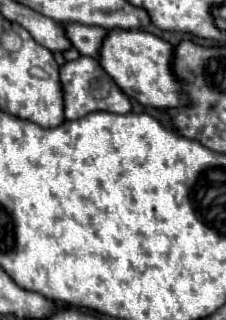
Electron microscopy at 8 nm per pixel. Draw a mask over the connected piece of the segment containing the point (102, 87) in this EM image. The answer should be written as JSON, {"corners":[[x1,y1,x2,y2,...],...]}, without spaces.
{"corners":[[82,56,78,60,66,62,60,68,60,80,64,86,64,114,66,120,76,120,82,118,90,112,116,112,116,114,128,114,132,110,130,98,120,90,120,86,106,74,106,70,100,66,96,58]]}

